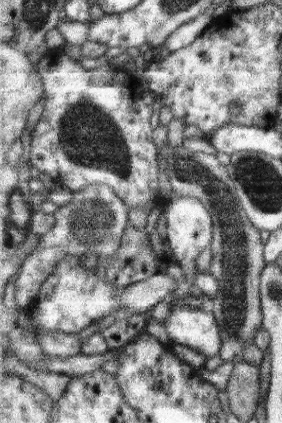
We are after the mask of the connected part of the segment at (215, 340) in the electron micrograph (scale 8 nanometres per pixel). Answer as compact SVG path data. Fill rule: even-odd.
M181 299L164 325L176 342L198 348L208 356L218 356L224 348L224 335L215 311L204 312Z

